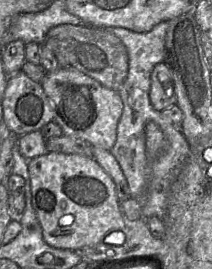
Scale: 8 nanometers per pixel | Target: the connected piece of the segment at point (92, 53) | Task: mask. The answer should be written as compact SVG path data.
M60 24L48 31L44 44L52 50L60 67L77 69L114 91L120 89L127 77L127 48L121 39L102 27Z

